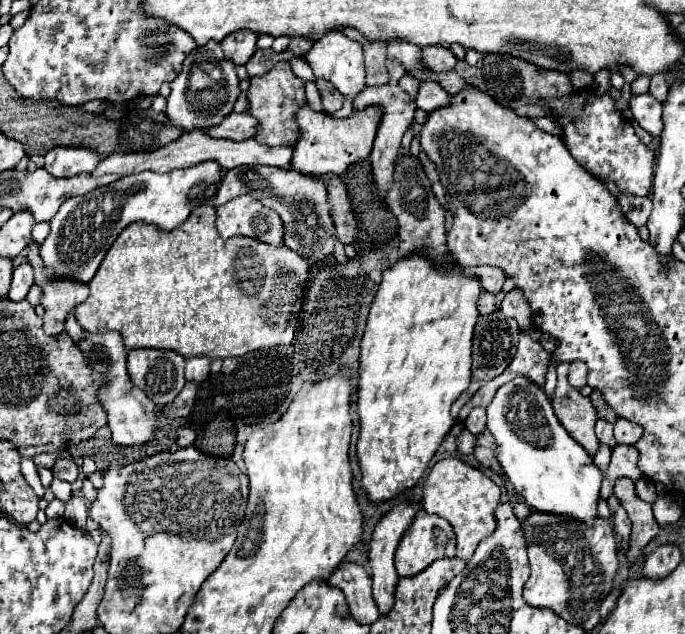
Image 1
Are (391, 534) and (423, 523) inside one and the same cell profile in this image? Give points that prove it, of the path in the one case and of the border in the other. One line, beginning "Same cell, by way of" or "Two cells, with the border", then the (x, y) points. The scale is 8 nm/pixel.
Two cells, with the border (400, 578), (394, 564), (395, 553), (405, 531), (413, 523), (413, 519), (420, 508)

